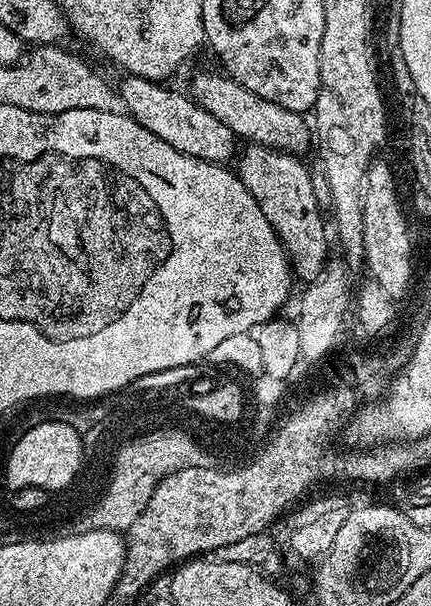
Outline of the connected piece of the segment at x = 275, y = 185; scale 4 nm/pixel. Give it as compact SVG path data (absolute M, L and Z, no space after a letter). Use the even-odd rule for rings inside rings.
M253 143L236 157L238 178L244 187L256 199L264 219L272 223L280 243L284 247L293 276L309 283L317 279L331 256L330 241L326 238L328 225L322 222L322 211L318 207L318 195L314 183L301 156L293 153L281 153L278 149L269 149L266 145ZM242 153L242 154L241 154Z

